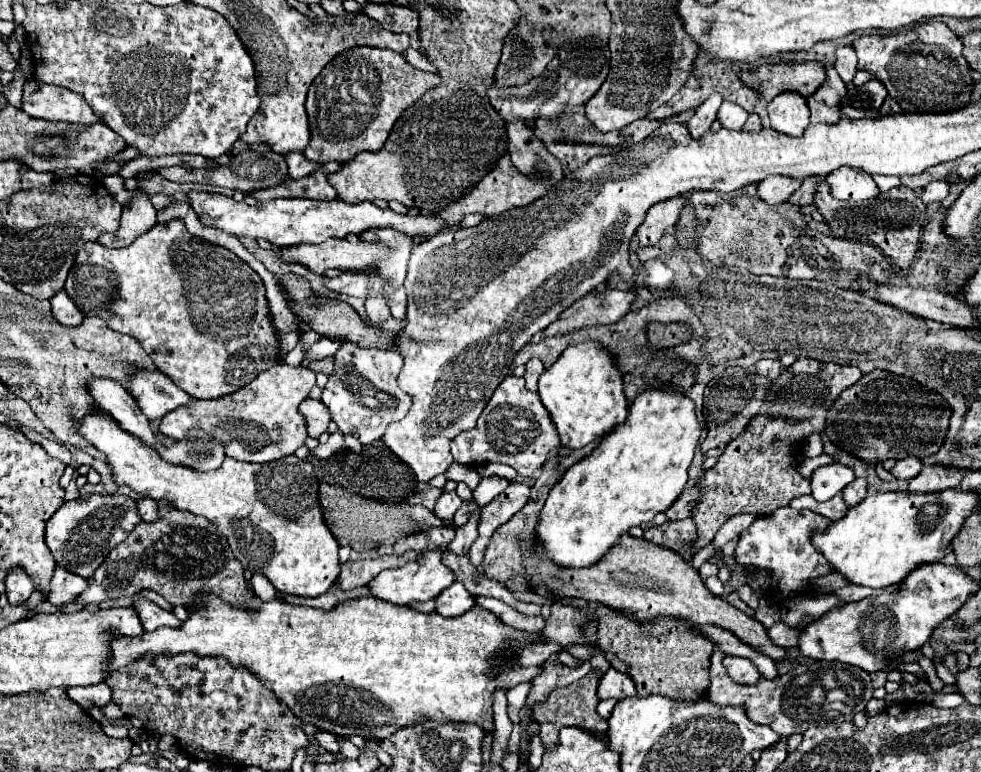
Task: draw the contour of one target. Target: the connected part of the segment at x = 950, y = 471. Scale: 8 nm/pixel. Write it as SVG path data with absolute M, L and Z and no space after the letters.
M924 466L924 470L910 480L910 492L940 492L944 488L956 488L962 482L962 472L952 466Z

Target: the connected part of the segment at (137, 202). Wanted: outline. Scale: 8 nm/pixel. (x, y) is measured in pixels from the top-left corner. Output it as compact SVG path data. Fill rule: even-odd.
M138 182L138 188L134 190L130 204L122 208L120 228L116 232L100 234L98 242L104 244L106 248L124 248L132 244L140 234L148 232L154 224L156 224L156 208L152 206L148 194Z

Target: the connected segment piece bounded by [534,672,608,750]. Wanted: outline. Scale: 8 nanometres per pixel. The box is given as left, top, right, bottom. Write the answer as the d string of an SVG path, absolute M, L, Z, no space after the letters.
M588 672L584 678L580 678L578 682L566 686L566 688L558 688L554 690L546 702L542 704L536 704L534 708L534 716L536 720L540 722L540 740L542 740L542 746L546 750L552 750L556 748L558 744L558 734L564 726L574 726L574 728L582 728L582 730L588 730L592 732L596 738L604 738L606 736L606 730L608 730L608 724L604 718L600 718L596 714L596 706L598 706L598 696L596 696L596 688L598 688L598 682L600 682L600 676L596 672Z

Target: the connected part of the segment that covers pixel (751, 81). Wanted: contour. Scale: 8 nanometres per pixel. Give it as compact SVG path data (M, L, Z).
M756 62L756 70L742 70L740 80L768 102L782 92L798 92L808 98L824 82L822 62Z

